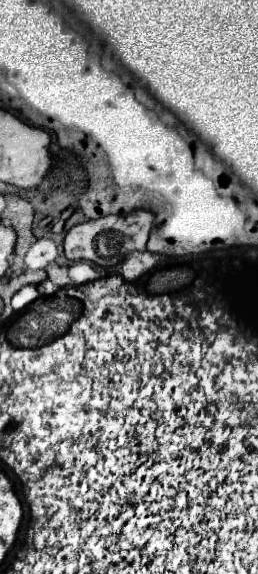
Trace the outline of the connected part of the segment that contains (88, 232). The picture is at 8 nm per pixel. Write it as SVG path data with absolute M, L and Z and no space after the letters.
M138 209L128 215L106 215L96 221L84 221L74 225L64 237L64 255L70 261L90 261L100 267L114 267L130 251L146 251L146 241L154 223L150 211Z

